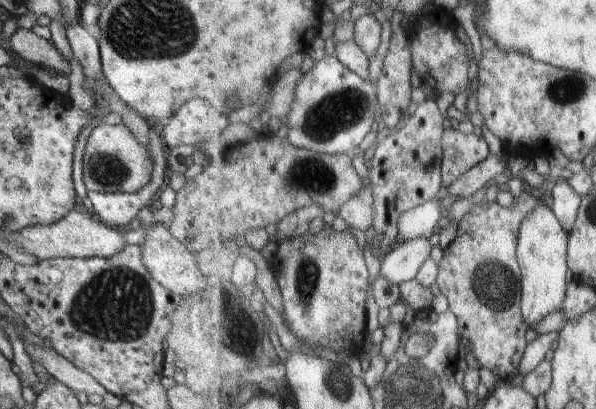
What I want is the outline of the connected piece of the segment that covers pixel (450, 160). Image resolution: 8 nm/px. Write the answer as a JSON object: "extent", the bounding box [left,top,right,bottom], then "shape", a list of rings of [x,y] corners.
{"extent":[444,123,493,188],"shape":[[[455,123],[444,134],[444,186],[448,188],[466,172],[485,162],[493,152],[482,136],[461,132]]]}

